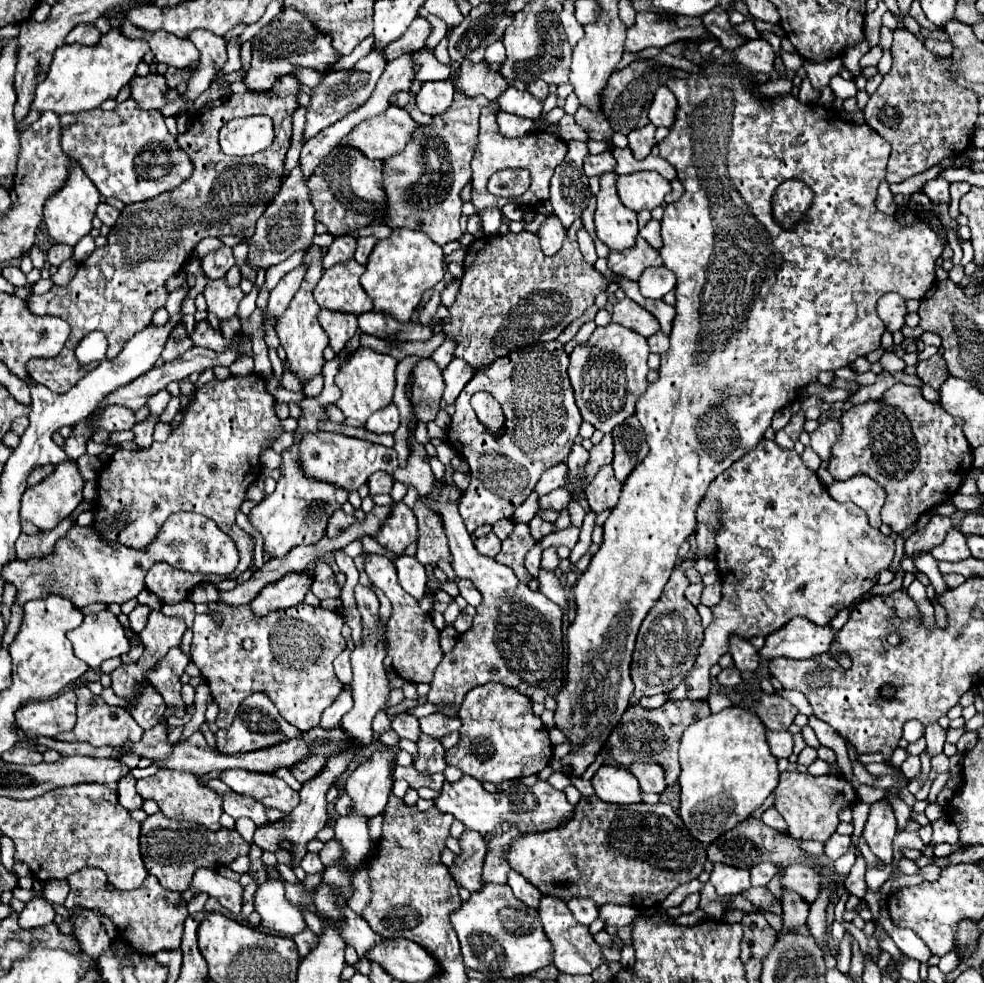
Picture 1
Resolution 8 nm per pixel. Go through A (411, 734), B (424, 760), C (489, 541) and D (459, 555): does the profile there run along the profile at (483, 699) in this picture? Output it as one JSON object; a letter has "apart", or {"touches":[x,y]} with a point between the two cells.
{"A":"apart","B":{"touches":[445,759]},"C":"apart","D":{"touches":[497,683]}}

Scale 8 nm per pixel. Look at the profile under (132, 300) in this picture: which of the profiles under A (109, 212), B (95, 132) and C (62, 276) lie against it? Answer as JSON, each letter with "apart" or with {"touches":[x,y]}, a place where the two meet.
{"A":{"touches":[116,220]},"B":{"touches":[179,184]},"C":{"touches":[70,279]}}

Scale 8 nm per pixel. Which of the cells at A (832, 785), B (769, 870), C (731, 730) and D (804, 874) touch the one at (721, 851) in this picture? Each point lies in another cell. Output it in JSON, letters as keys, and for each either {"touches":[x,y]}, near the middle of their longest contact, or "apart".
{"A":{"touches":[793,836]},"B":{"touches":[765,861]},"C":{"touches":[727,831]},"D":{"touches":[789,863]}}

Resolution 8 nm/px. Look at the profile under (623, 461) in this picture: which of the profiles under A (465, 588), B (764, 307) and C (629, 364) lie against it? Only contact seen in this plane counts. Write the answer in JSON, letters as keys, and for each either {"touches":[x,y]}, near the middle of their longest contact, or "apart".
{"A":"apart","B":{"touches":[646,442]},"C":{"touches":[621,422]}}

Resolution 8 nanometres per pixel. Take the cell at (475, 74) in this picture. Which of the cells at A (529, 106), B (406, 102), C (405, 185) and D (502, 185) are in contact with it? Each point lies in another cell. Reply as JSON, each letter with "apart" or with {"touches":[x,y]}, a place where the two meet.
{"A":{"touches":[500,93]},"B":"apart","C":{"touches":[473,96]},"D":"apart"}

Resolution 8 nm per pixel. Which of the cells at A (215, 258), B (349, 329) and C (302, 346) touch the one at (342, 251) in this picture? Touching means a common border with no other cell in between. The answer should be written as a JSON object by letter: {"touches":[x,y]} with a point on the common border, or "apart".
{"A":"apart","B":"apart","C":{"touches":[322,263]}}

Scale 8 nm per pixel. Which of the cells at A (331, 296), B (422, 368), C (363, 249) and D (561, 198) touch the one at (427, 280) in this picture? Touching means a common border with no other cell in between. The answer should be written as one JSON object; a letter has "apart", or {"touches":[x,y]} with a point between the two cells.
{"A":{"touches":[364,289]},"B":"apart","C":{"touches":[370,253]},"D":"apart"}

